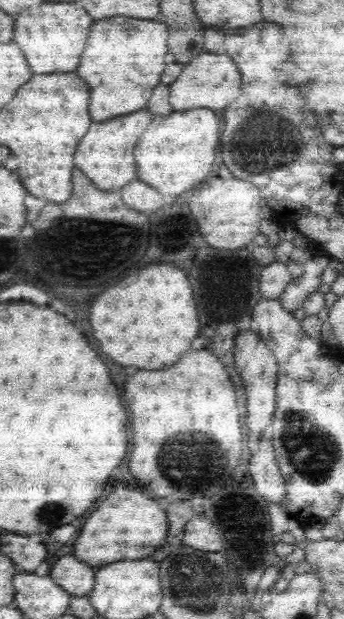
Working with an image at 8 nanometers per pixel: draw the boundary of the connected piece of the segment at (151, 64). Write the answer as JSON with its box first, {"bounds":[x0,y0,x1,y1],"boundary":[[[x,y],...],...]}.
{"bounds":[78,16,170,122],"boundary":[[[112,16],[106,20],[95,21],[92,26],[92,34],[88,38],[88,44],[82,53],[82,62],[78,65],[78,74],[84,78],[92,92],[90,92],[90,116],[94,122],[104,122],[108,118],[125,115],[134,111],[146,109],[148,100],[152,96],[152,90],[160,84],[160,76],[164,72],[164,66],[170,60],[164,60],[168,56],[168,29],[161,19],[144,20],[128,16]]]}

